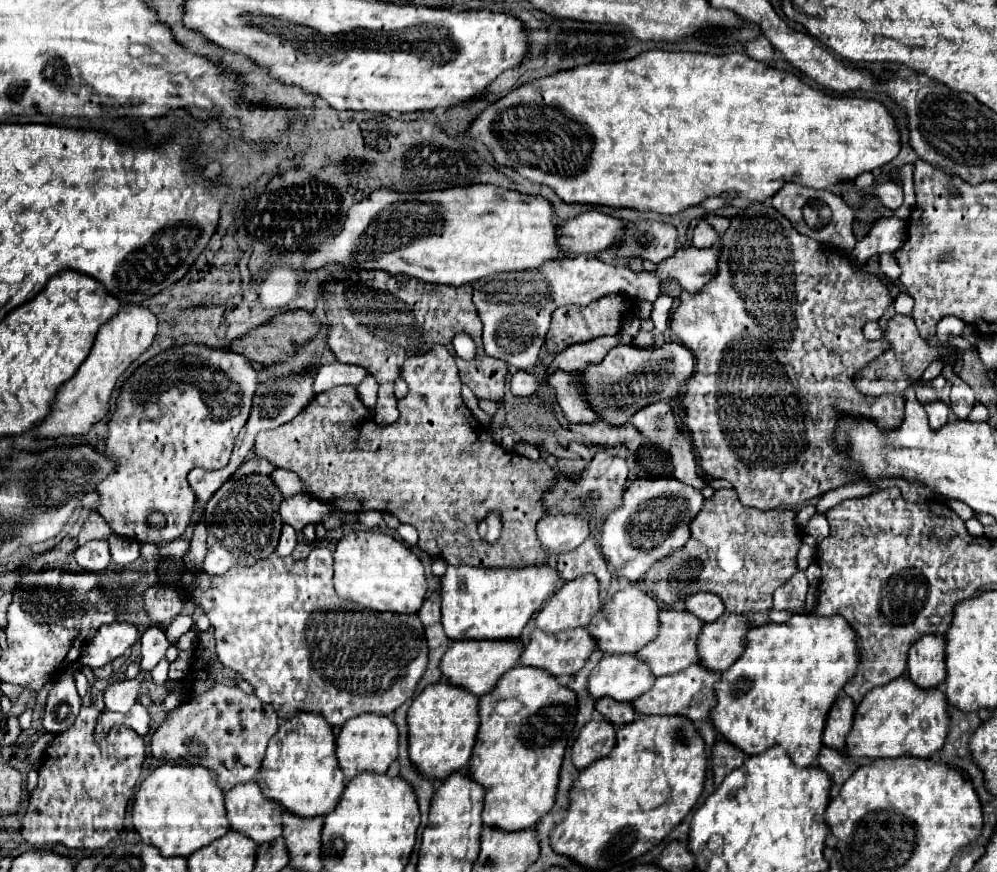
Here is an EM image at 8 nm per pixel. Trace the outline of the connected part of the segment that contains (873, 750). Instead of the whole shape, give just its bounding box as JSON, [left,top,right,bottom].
[846,675,950,761]

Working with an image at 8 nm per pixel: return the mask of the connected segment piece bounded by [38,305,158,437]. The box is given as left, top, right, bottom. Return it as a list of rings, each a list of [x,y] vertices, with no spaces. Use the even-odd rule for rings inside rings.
[[[126,305],[108,323],[104,323],[96,335],[90,355],[80,365],[78,373],[60,387],[48,419],[44,419],[44,423],[38,427],[38,435],[70,437],[70,435],[88,433],[90,427],[108,413],[110,409],[108,401],[118,377],[124,373],[124,369],[132,361],[136,361],[150,347],[150,343],[154,341],[156,329],[158,329],[158,317],[148,307],[142,307],[142,305]]]

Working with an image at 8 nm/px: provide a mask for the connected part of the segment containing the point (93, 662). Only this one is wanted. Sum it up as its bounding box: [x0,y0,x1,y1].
[78,623,138,667]

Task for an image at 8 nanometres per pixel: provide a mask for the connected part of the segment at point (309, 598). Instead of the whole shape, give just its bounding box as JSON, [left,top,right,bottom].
[178,545,428,727]

